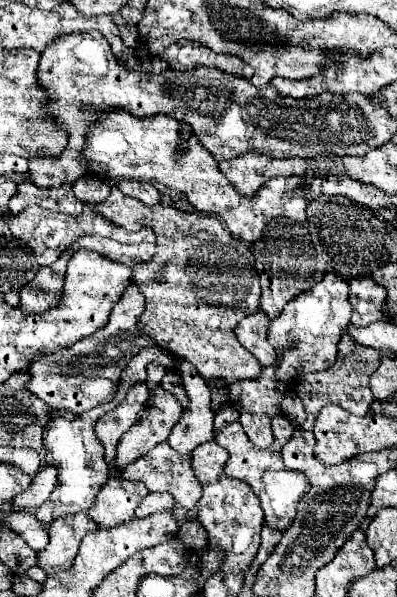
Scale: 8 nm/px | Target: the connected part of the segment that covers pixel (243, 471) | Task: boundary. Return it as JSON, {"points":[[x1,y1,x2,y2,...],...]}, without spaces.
{"points":[[276,414,272,418,272,432,274,432,274,444,272,448,258,448,250,442,250,438,246,436,246,432,242,430,242,424,232,422,226,428,222,428,222,432,216,436,216,442,230,454,224,472,230,478,242,480,246,482,252,492,258,496,262,510,264,510,264,522,268,528,278,528,278,530,286,530,292,520,296,518,296,506,300,502,300,498,304,496,308,484,308,478,302,472,296,470,288,470,282,464,282,456,280,450,284,448,284,444,290,440,290,436,294,434,294,426,286,420,286,416]]}

